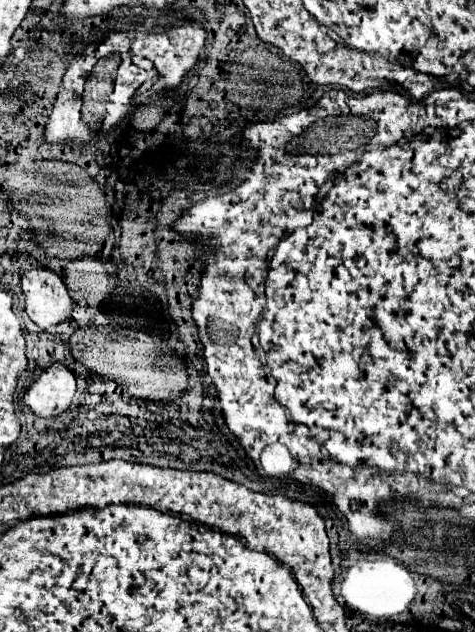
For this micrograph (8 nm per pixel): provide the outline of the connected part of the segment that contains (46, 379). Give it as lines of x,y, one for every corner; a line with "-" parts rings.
53,363
29,387
23,401
37,419
55,419
65,413
75,395
75,375
63,363

